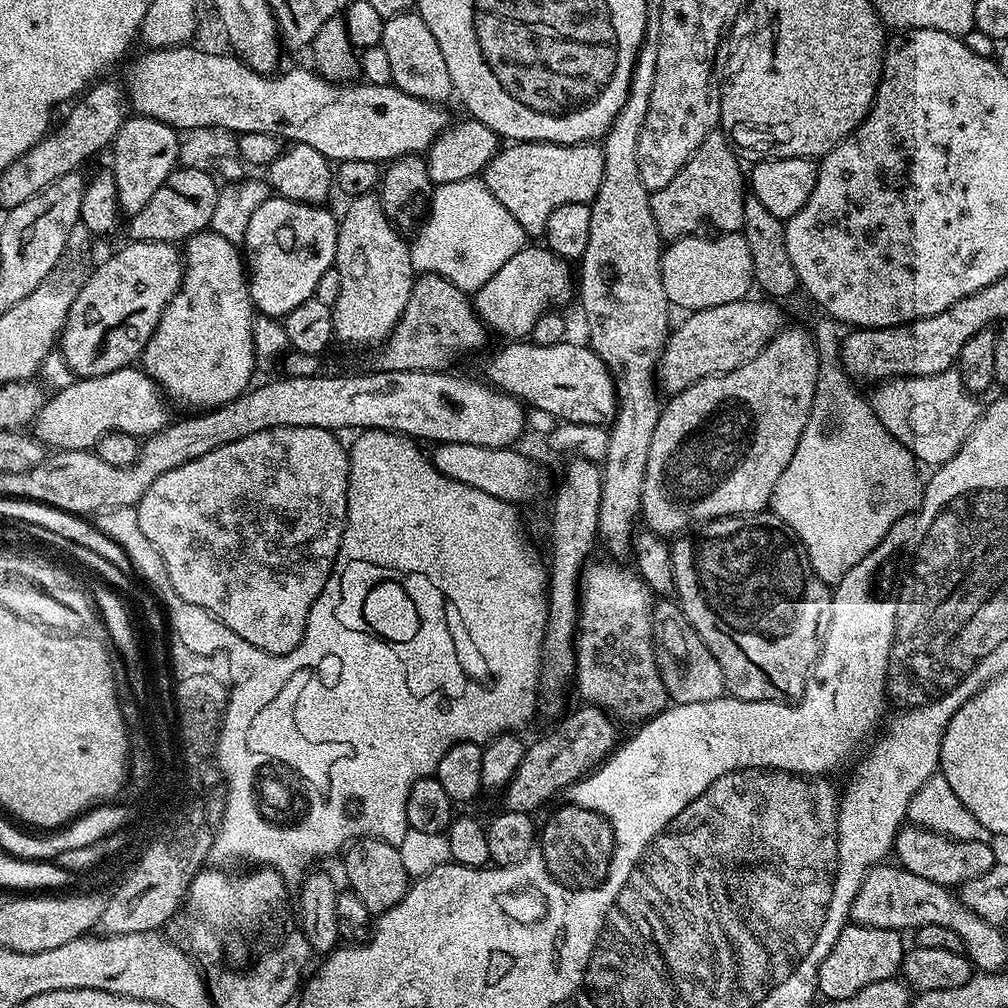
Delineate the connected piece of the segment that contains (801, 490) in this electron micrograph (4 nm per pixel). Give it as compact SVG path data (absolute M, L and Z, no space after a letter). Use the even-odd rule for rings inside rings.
M820 314L814 326L812 325L819 360L814 402L811 404L811 414L803 427L798 447L778 478L770 505L773 515L782 518L794 530L816 576L827 584L839 583L845 573L884 540L886 533L901 517L919 507L923 496L923 483L918 476L916 458L882 426L871 401L858 394L854 388L855 383L840 363L840 331L842 332L840 322L827 314ZM822 406L826 413L834 412L836 416L837 427L831 433L818 429L822 422Z

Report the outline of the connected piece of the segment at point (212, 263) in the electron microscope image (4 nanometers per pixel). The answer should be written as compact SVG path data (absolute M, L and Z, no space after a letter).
M211 230L195 232L195 234L188 237L186 241L184 257L185 279L183 283L180 284L179 290L174 294L174 298L166 306L166 310L162 314L162 318L150 338L150 342L144 347L142 367L173 401L176 399L180 404L189 404L189 406L192 407L189 409L192 410L211 410L219 408L221 404L229 404L230 401L237 400L243 392L248 391L250 385L253 383L252 375L255 374L256 367L258 367L256 347L254 346L254 334L252 333L254 305L252 303L252 295L248 293L245 257L242 255L241 249L237 247L237 245L231 244L225 236Z

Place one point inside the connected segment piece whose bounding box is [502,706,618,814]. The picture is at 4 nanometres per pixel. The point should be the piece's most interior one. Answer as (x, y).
(570, 750)

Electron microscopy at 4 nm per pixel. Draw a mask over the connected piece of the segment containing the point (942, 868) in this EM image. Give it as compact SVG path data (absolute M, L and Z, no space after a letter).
M904 826L896 836L894 856L897 856L895 859L899 867L910 870L910 874L918 874L918 878L938 882L944 888L952 890L986 874L986 870L998 863L998 856L990 845L988 840L955 840L925 828Z

